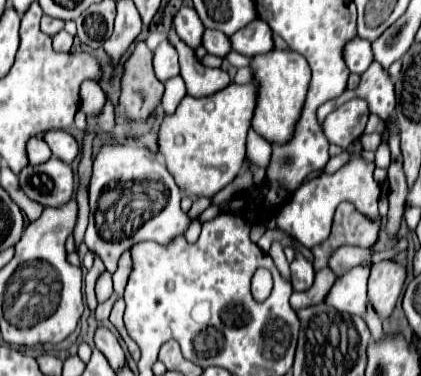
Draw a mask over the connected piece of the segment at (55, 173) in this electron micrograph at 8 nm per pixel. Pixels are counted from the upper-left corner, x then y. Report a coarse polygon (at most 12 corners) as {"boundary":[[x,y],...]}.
{"boundary":[[50,157],[18,173],[20,189],[58,207],[74,195],[72,165]]}

